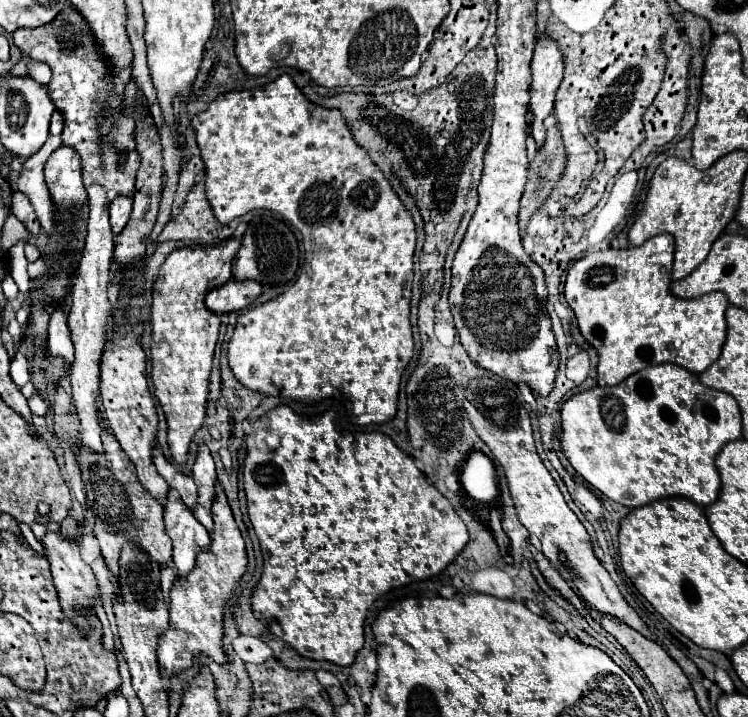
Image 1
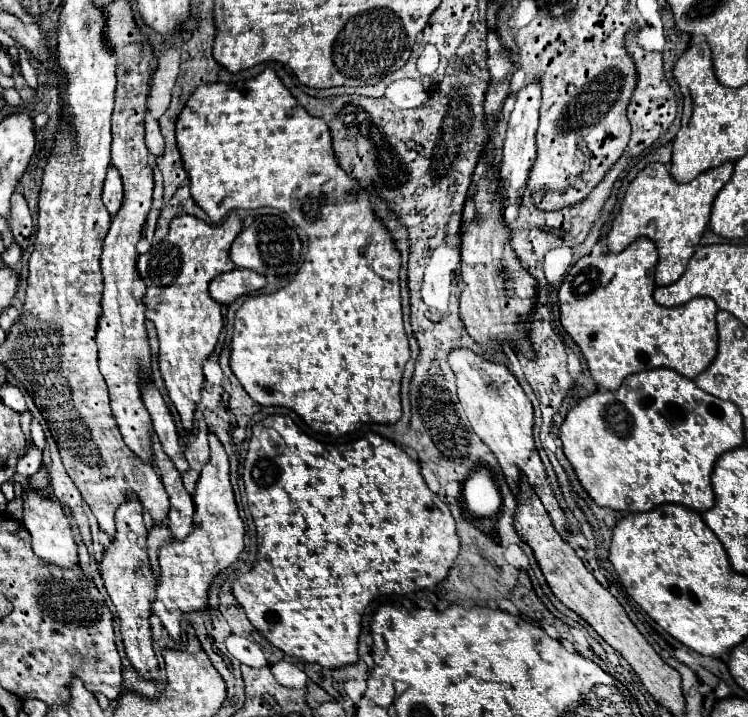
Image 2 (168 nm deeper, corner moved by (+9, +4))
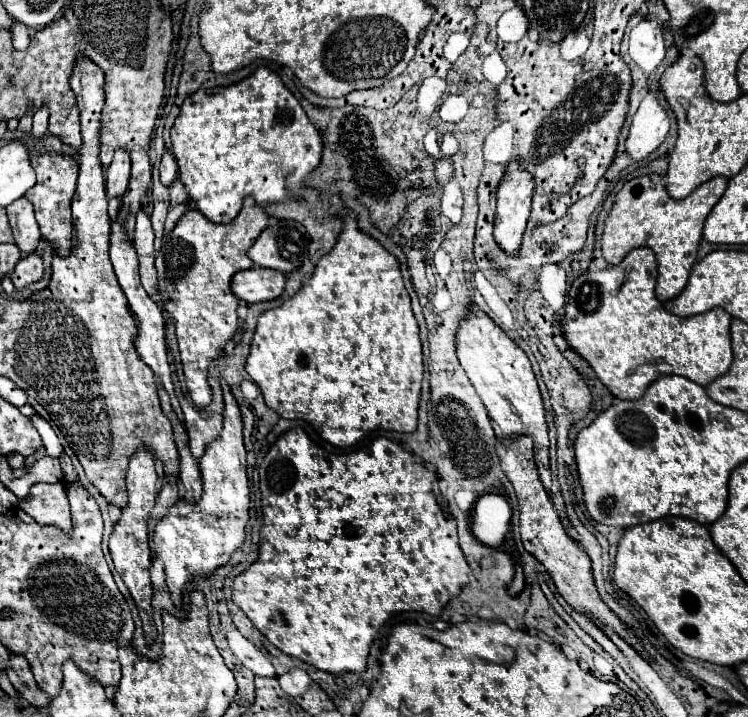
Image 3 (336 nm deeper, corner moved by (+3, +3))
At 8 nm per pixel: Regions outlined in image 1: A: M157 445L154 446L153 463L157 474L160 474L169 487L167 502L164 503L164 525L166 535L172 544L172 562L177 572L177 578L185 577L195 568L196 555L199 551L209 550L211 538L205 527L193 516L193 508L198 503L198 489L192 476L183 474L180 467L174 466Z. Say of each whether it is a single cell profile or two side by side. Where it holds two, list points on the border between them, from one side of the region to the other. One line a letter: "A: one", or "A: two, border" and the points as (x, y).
A: two, border (170, 489), (174, 489), (178, 493), (180, 500), (192, 511)

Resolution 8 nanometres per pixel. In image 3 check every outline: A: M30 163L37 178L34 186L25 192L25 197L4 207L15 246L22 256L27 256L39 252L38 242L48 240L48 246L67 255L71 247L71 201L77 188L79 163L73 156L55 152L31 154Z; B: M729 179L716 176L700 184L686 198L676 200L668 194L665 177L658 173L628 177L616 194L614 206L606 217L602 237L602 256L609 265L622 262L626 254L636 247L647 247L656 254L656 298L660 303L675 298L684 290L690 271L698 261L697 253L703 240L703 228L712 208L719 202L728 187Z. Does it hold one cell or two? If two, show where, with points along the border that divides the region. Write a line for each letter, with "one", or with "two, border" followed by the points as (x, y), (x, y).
A: two, border (24, 197), (32, 204), (42, 240)
B: one

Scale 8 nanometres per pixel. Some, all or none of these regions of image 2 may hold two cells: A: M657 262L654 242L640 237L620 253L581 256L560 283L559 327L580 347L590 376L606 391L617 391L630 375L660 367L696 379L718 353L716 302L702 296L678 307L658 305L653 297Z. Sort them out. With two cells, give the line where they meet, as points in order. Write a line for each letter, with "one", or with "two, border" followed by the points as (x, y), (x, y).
A: one

